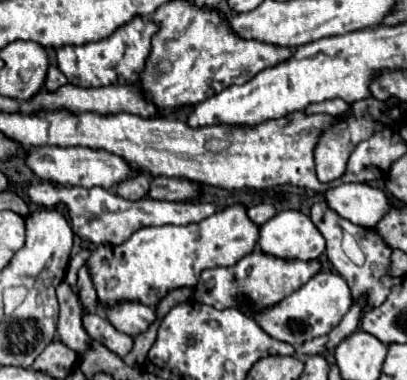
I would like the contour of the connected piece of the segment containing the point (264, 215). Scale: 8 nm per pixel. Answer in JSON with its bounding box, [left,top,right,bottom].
[249,203,275,225]

